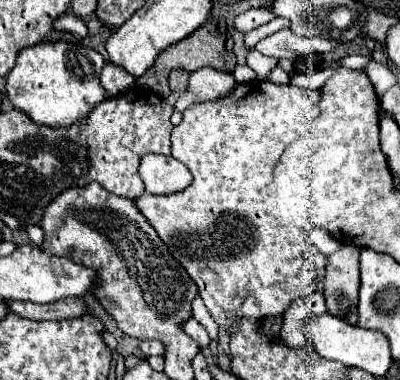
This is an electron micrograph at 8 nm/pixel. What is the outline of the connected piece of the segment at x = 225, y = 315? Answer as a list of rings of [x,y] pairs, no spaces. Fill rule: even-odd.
[[[256,80],[250,84],[238,84],[224,98],[192,104],[188,110],[184,110],[182,122],[174,126],[171,133],[171,155],[188,166],[194,174],[192,186],[178,194],[142,194],[136,200],[140,212],[158,230],[158,236],[168,246],[172,256],[196,282],[198,292],[202,294],[202,300],[212,312],[214,320],[226,328],[228,334],[236,330],[234,324],[240,318],[260,320],[282,315],[295,298],[306,297],[316,290],[316,268],[304,256],[304,250],[310,242],[308,234],[296,226],[282,224],[282,220],[274,216],[278,202],[274,188],[274,168],[286,146],[292,144],[300,132],[310,126],[312,110],[318,106],[320,96],[320,90]]]

